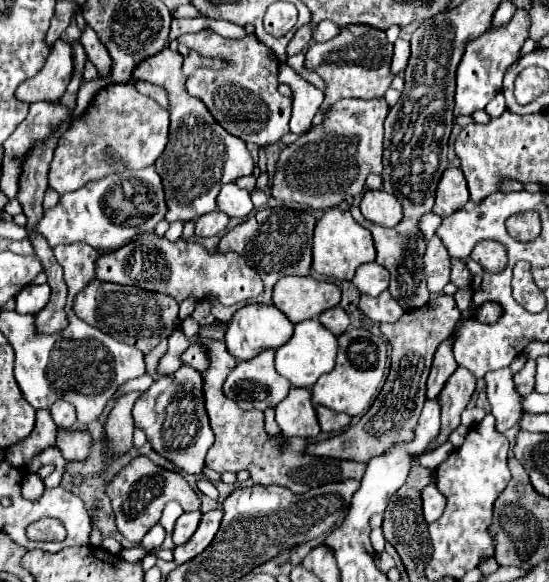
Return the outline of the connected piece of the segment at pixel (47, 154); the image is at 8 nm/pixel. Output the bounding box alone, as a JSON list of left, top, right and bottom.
[17,140,57,226]

